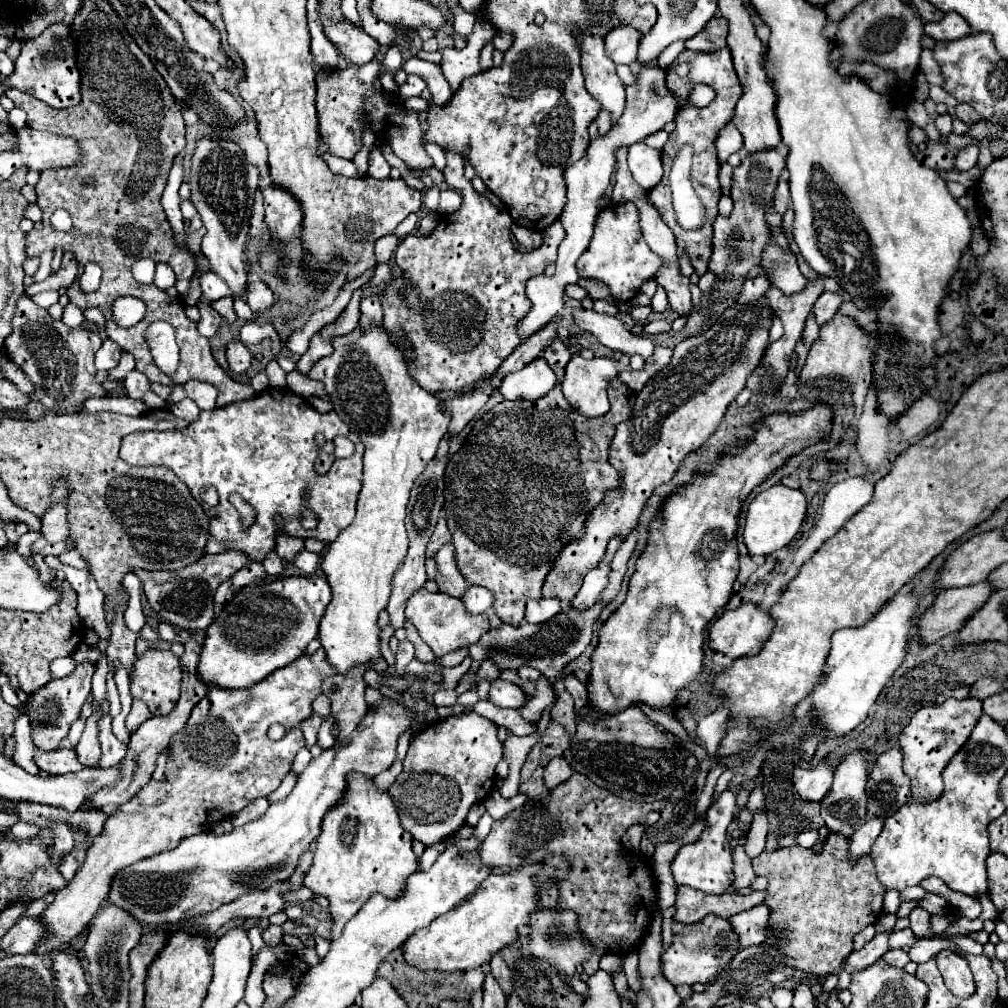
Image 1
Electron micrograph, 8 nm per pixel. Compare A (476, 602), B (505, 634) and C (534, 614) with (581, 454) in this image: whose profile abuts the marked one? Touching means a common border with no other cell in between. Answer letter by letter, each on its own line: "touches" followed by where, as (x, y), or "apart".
A: touches (489, 591)
B: touches (512, 624)
C: touches (525, 605)

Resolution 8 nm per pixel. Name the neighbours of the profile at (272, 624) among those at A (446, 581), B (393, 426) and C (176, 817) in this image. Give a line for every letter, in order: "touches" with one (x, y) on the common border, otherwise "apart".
A: apart
B: touches (327, 604)
C: touches (259, 680)

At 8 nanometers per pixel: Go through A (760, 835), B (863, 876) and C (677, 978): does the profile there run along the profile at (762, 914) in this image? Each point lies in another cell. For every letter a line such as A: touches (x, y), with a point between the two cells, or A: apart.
A: apart
B: touches (767, 921)
C: touches (734, 932)

